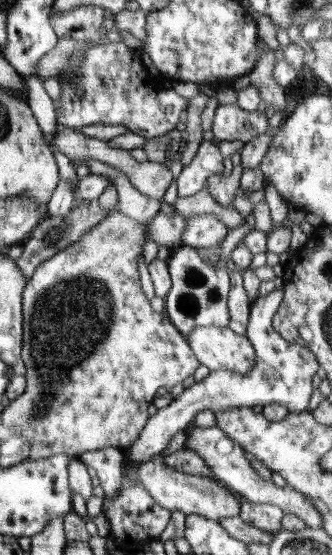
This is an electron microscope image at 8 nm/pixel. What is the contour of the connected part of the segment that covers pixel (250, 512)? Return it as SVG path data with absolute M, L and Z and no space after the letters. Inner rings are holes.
M241 499L240 518L248 524L272 534L282 528L285 511L279 506Z

